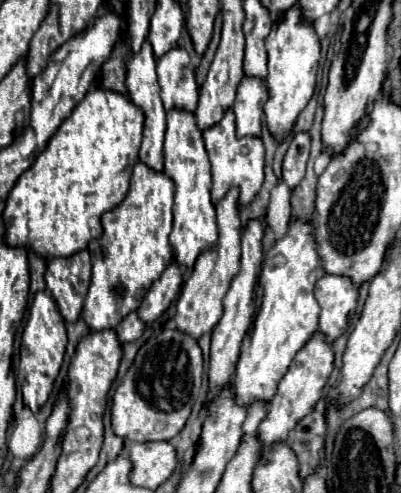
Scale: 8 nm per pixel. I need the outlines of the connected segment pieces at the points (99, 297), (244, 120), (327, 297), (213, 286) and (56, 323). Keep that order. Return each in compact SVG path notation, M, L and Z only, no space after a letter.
M140 159L134 165L130 191L120 205L102 215L104 233L92 251L92 281L82 317L94 331L114 329L130 311L136 311L152 281L172 263L168 235L172 231L174 181Z
M244 77L238 85L236 91L236 101L232 105L236 113L236 135L238 137L250 137L250 135L260 135L262 127L262 107L268 101L268 89L264 81L256 81L256 77Z
M324 275L316 287L314 287L314 297L320 303L320 331L326 335L326 341L338 339L346 327L348 327L348 317L350 311L358 307L358 287L348 281L348 277L338 277L338 275Z
M232 187L224 199L216 203L218 213L218 241L212 249L200 253L194 263L194 271L190 279L182 285L182 293L176 303L176 325L180 331L188 333L194 339L200 339L204 333L212 331L222 317L222 297L226 295L232 279L240 271L240 209L238 209L238 193L240 189Z
M42 291L36 293L32 305L28 323L22 333L22 347L20 347L20 371L18 371L18 383L22 387L23 401L36 413L50 397L54 387L54 379L58 377L62 359L64 359L64 347L66 347L66 323L52 299L50 293Z

